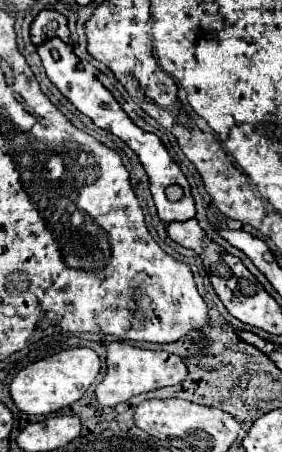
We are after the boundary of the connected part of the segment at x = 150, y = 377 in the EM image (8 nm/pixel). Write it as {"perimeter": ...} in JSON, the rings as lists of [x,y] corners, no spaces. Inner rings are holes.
{"perimeter":[[[122,341],[108,343],[106,363],[108,363],[106,377],[96,387],[96,397],[100,405],[104,407],[116,407],[118,403],[128,401],[134,395],[140,395],[140,393],[146,393],[158,387],[178,385],[188,375],[188,369],[178,355],[172,355],[166,351],[146,351],[146,349],[140,349],[130,343],[122,343]]]}

